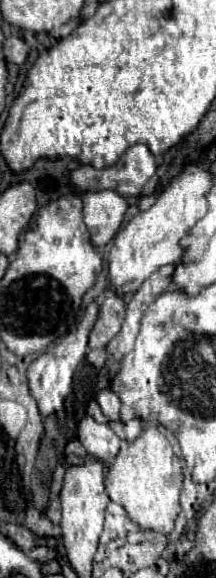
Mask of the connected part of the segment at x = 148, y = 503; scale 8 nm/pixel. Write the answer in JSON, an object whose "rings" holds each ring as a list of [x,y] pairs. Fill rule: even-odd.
{"rings":[[[153,426],[145,428],[137,440],[125,442],[121,446],[105,478],[105,490],[109,498],[121,504],[135,524],[159,534],[169,534],[175,528],[175,518],[181,512],[179,508],[181,484],[183,484],[181,462],[173,454],[165,434],[161,434]]]}

